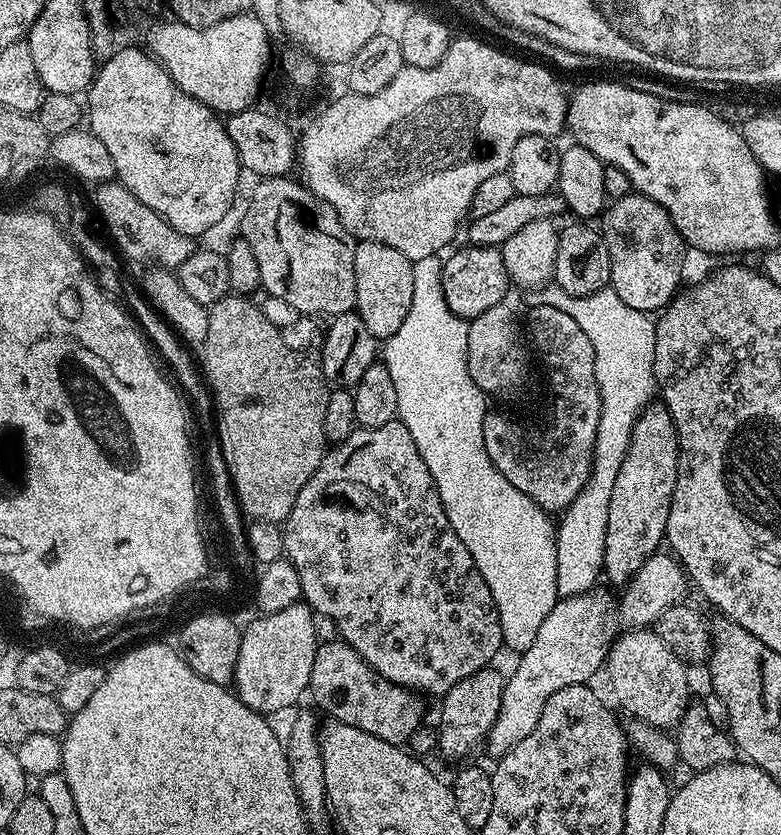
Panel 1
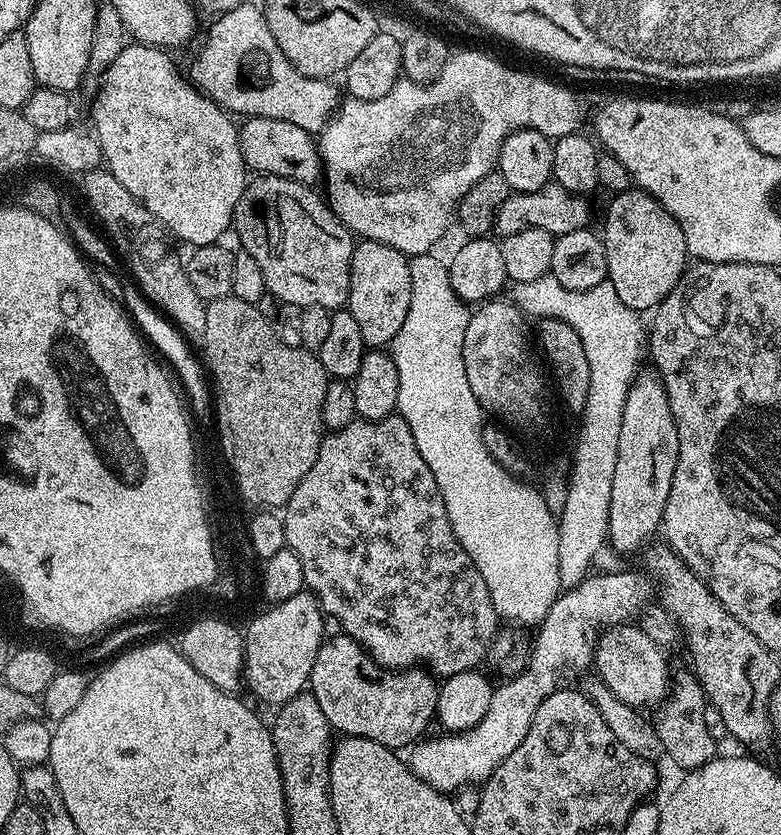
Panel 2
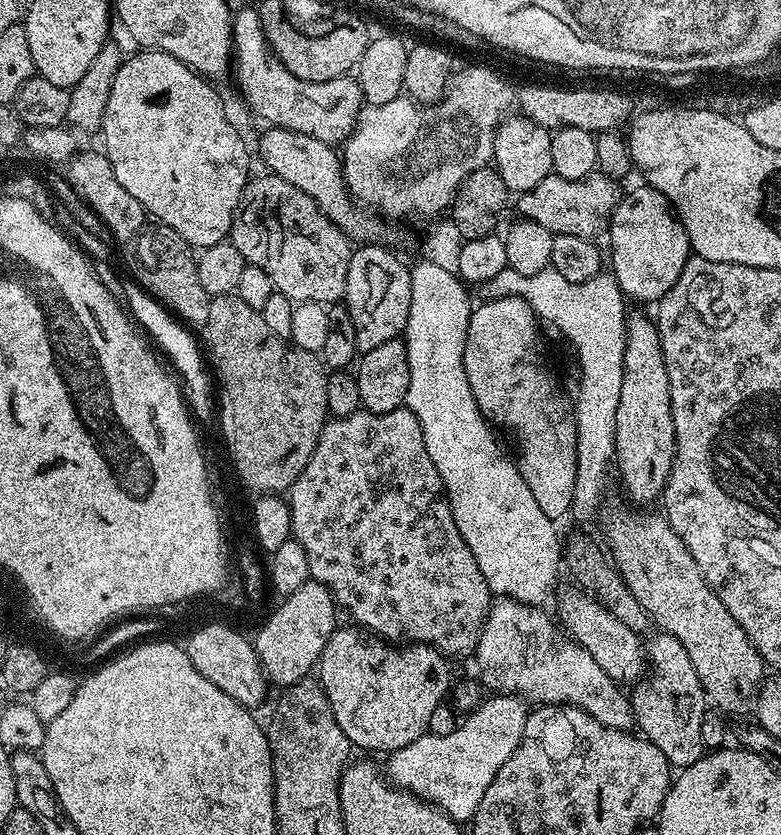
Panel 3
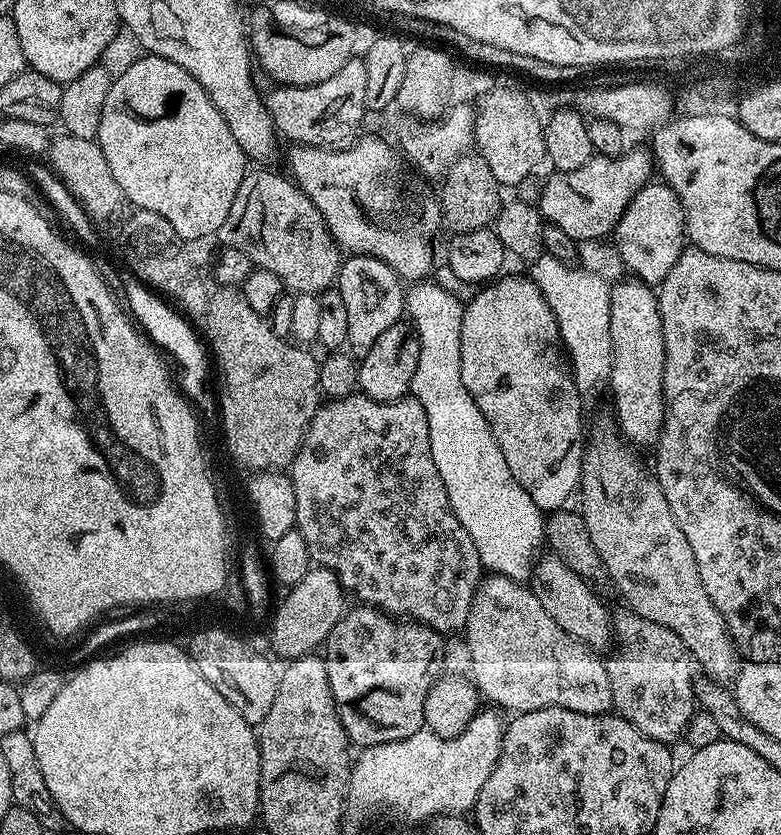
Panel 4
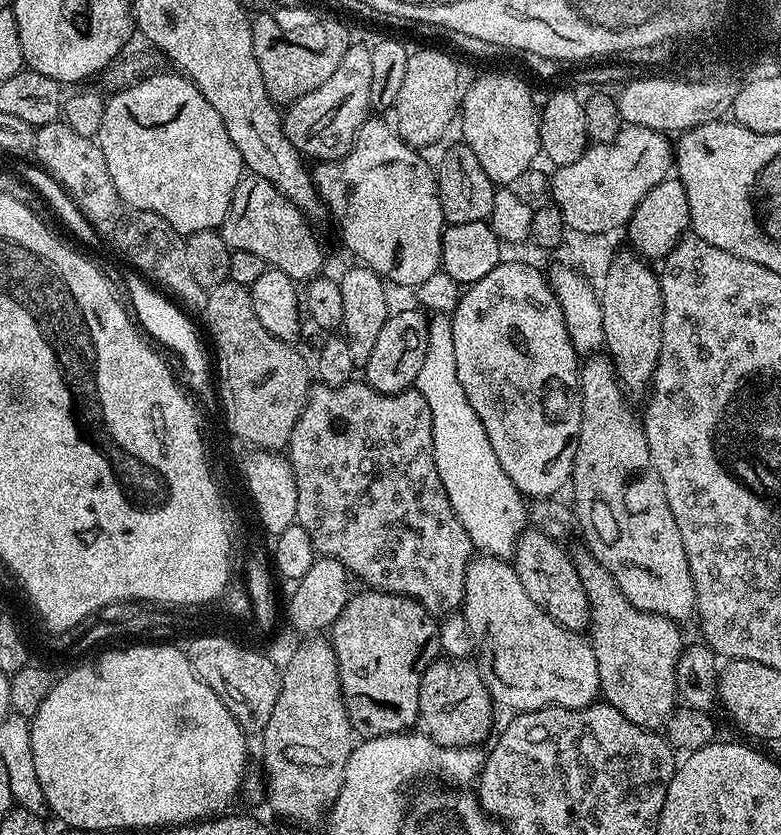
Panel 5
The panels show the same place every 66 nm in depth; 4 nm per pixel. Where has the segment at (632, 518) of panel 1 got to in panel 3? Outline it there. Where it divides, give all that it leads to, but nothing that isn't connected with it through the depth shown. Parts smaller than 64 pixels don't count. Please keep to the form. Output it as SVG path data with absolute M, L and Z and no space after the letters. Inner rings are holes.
M644 316L625 319L626 350L622 390L618 393L616 455L614 468L620 471L624 492L636 506L652 506L661 499L676 452L674 418L670 406L670 378L662 354L662 342L655 323Z

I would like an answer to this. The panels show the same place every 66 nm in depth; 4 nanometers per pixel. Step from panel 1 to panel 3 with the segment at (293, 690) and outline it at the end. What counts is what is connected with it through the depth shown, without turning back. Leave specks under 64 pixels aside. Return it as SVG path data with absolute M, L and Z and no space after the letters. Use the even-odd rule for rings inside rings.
M311 578L279 603L269 614L268 621L257 630L256 637L254 634L254 643L260 665L269 681L273 685L291 686L305 679L311 673L308 671L319 665L328 636L338 627L338 605L332 599L331 590Z

